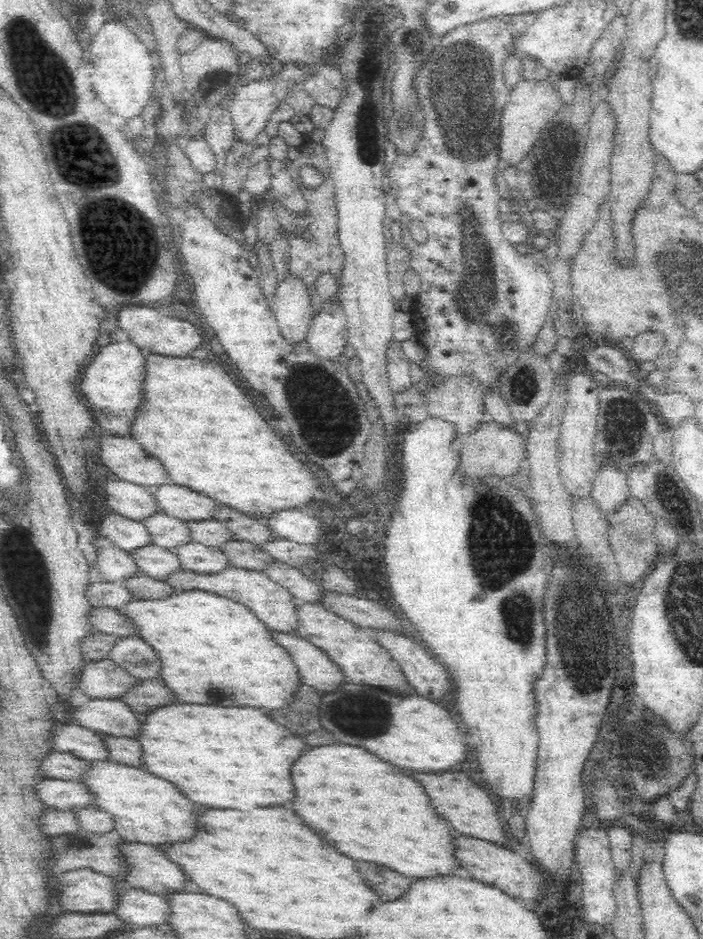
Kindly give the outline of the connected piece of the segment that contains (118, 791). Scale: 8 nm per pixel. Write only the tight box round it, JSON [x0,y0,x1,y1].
[85,762,208,847]

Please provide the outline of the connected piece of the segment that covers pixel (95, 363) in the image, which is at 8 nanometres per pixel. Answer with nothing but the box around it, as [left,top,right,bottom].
[81,341,149,437]

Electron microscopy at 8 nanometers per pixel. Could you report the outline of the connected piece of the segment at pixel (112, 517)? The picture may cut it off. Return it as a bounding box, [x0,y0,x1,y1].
[99,512,156,553]

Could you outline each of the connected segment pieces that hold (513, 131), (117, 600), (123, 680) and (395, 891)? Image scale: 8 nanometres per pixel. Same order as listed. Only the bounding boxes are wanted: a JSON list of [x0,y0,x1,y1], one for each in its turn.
[[500,74,562,165],[88,581,137,610],[81,658,143,699],[360,862,412,902]]

